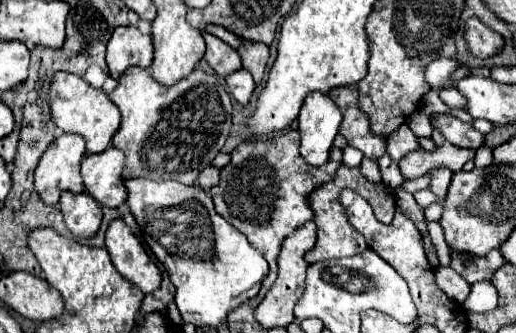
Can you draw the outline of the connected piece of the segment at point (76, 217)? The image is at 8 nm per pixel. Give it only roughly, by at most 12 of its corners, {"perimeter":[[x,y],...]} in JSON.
{"perimeter":[[63,191],[65,225],[77,237],[93,237],[101,205],[87,193]]}

